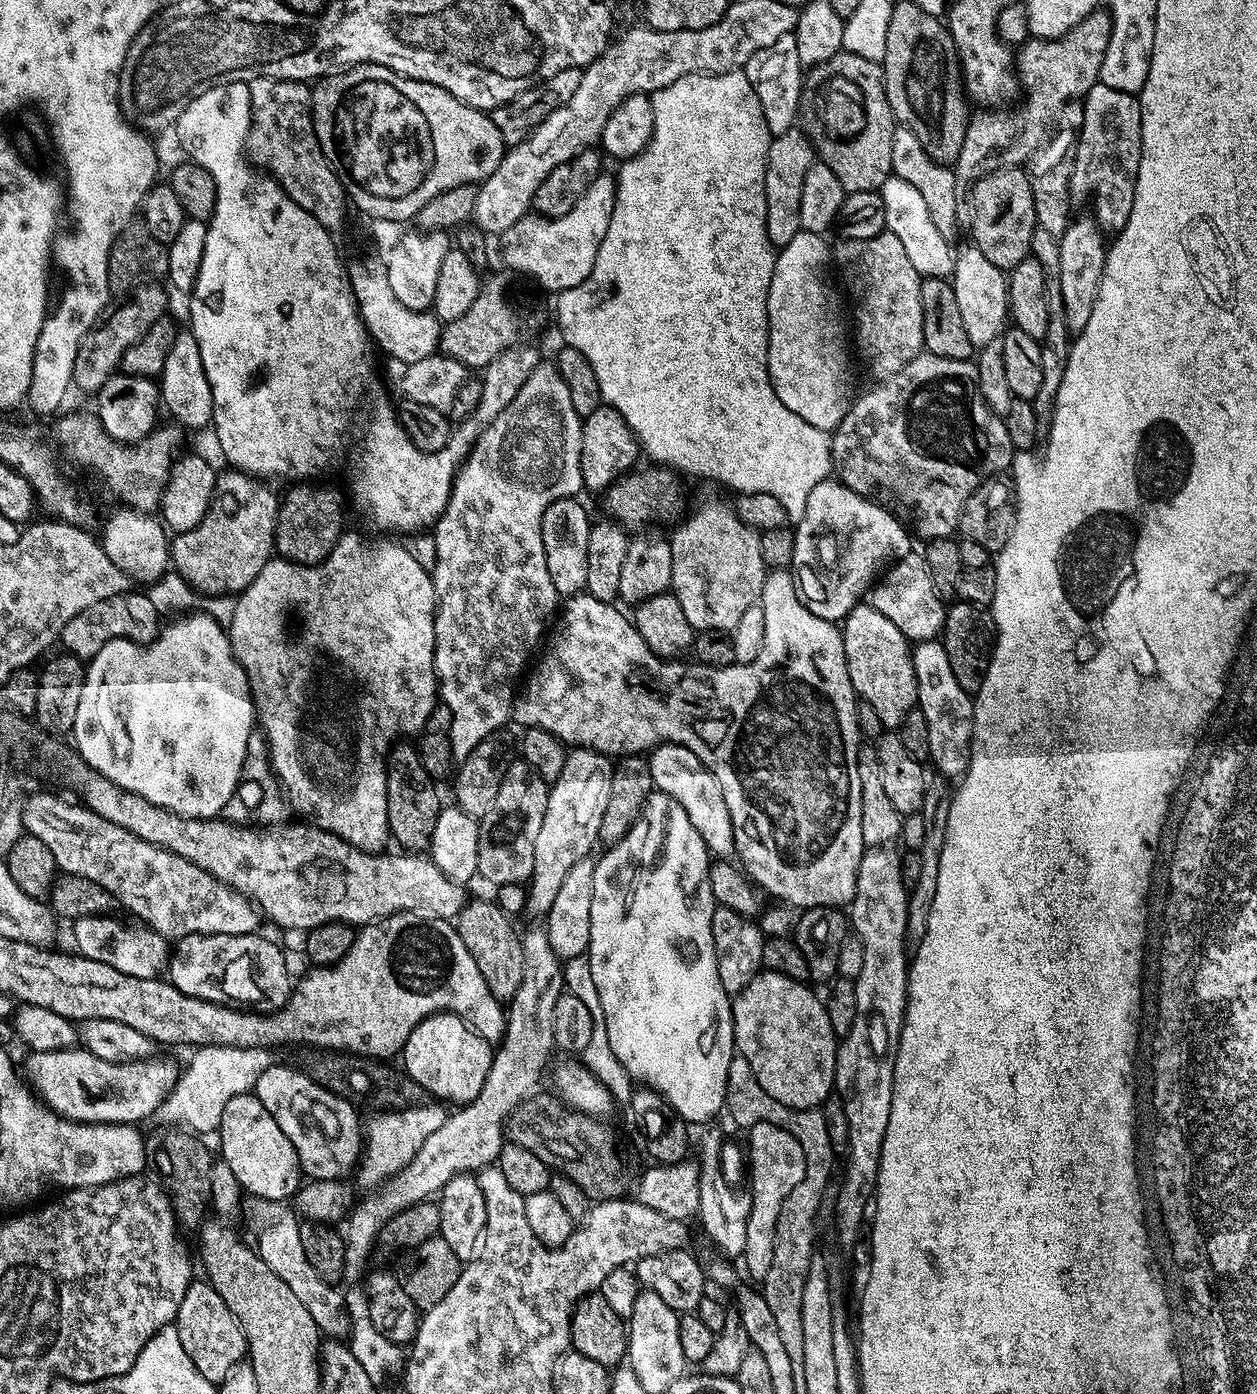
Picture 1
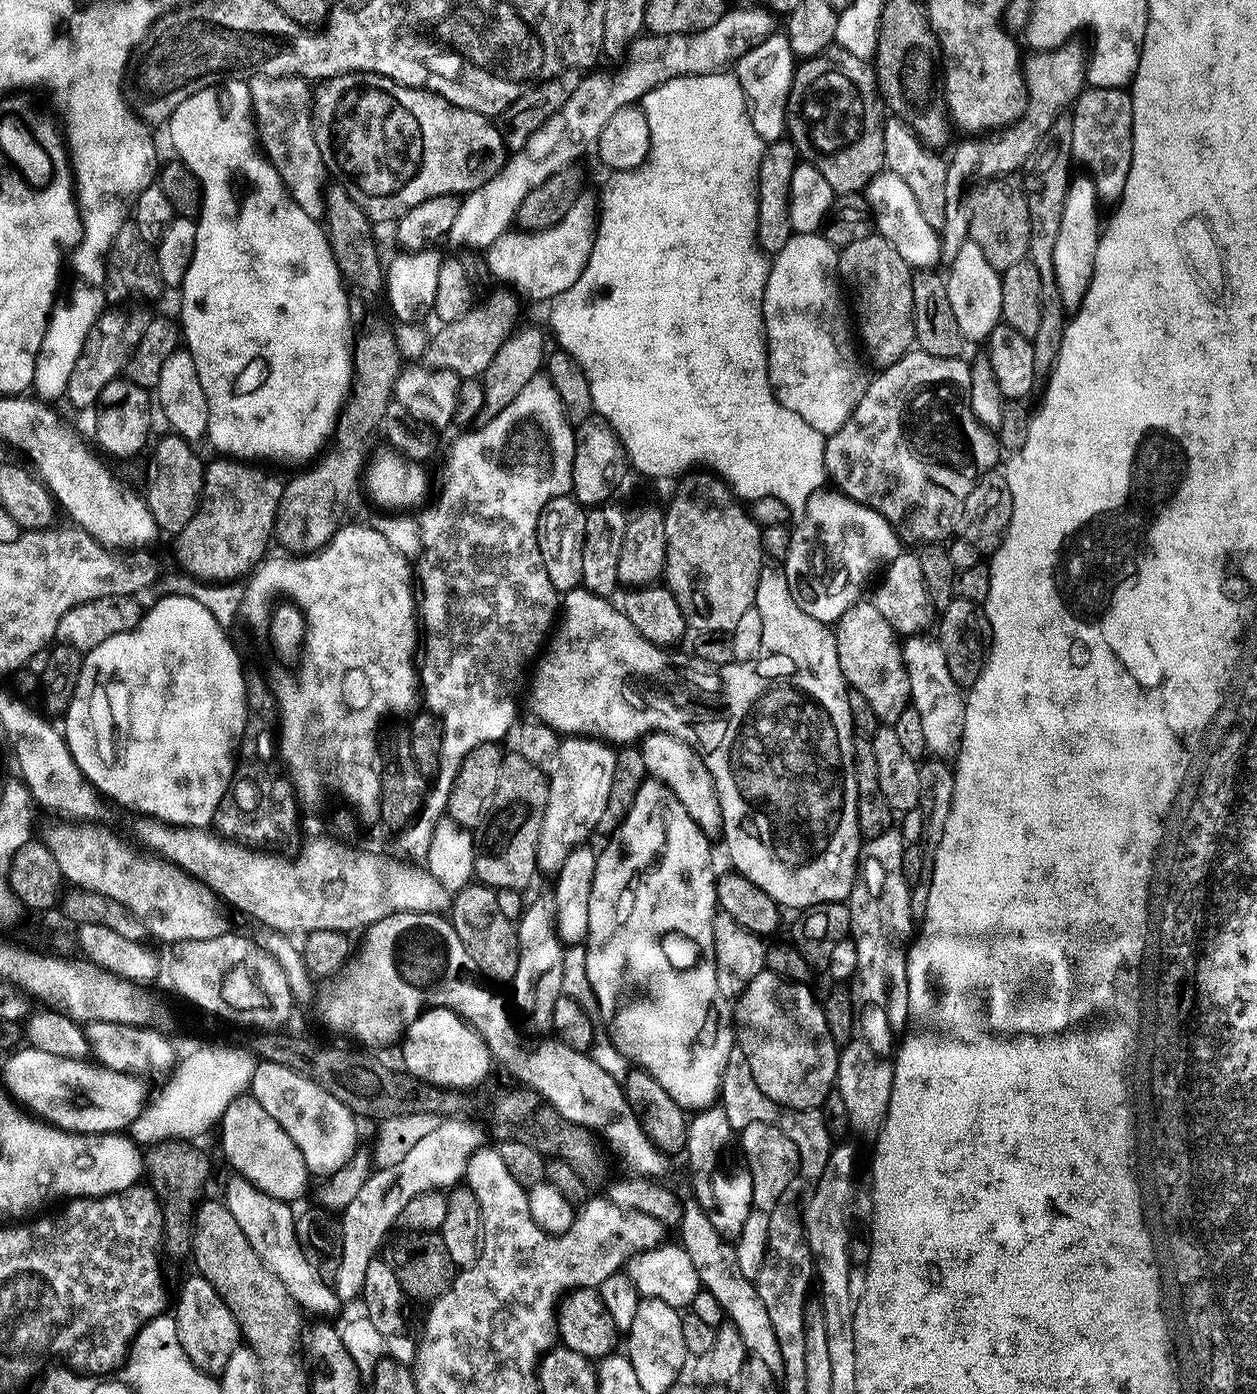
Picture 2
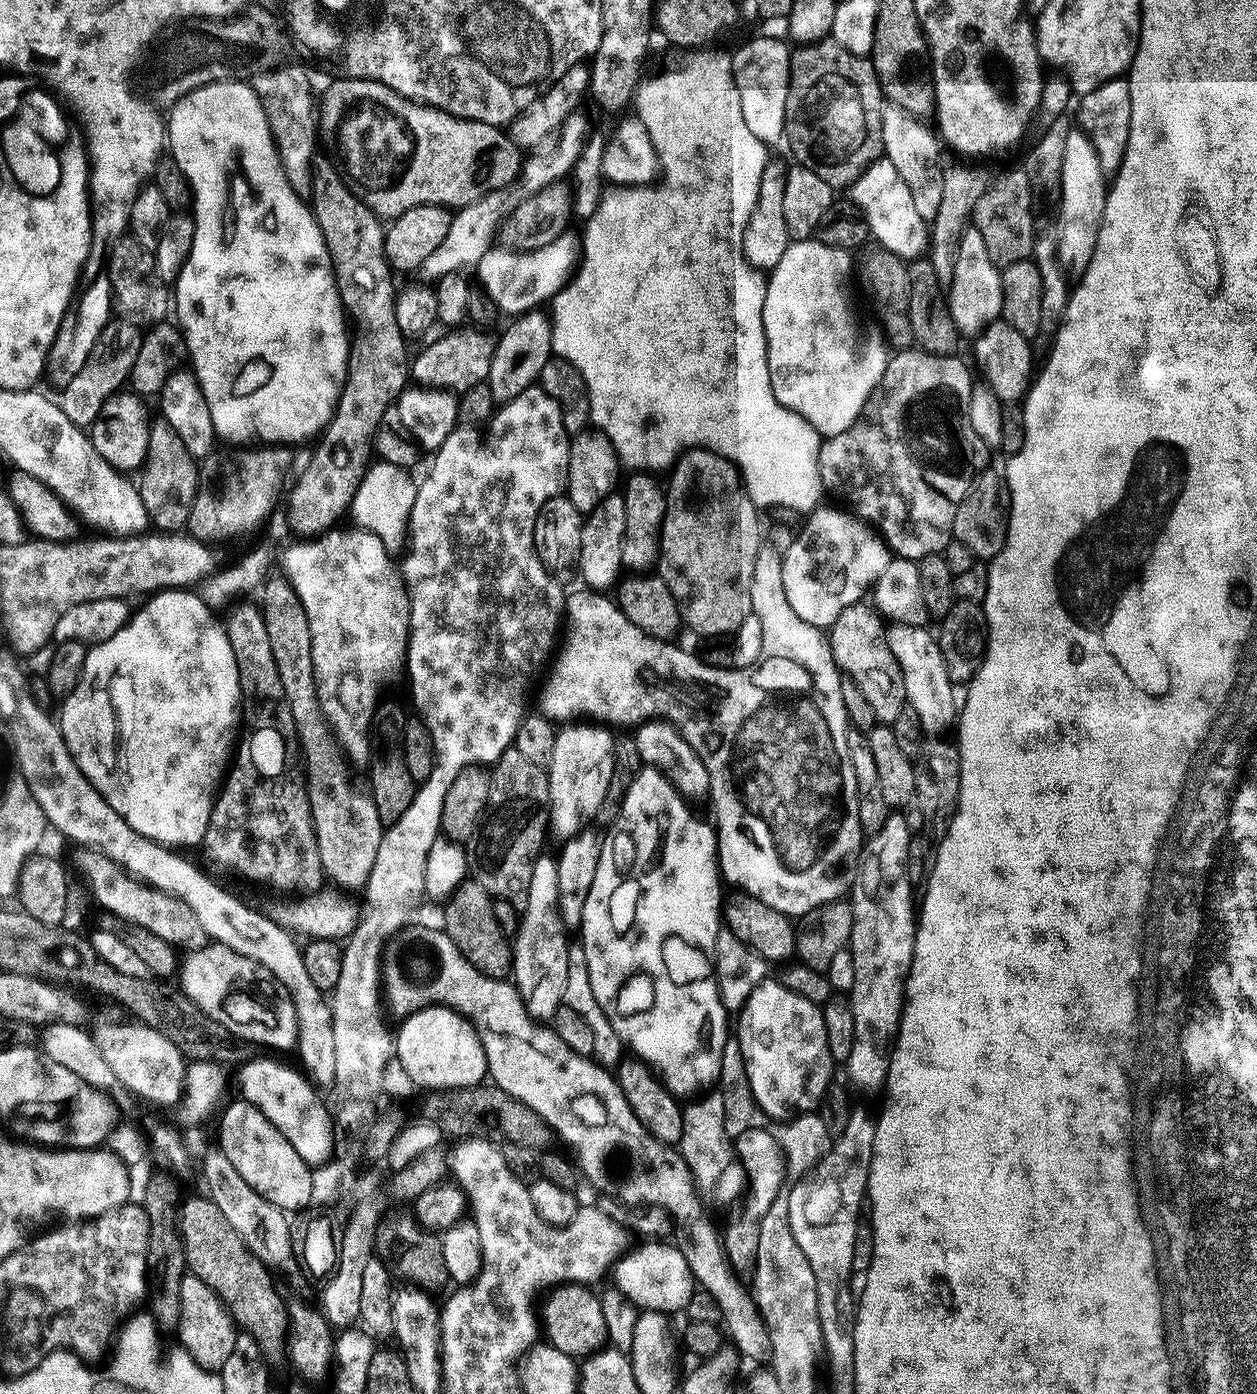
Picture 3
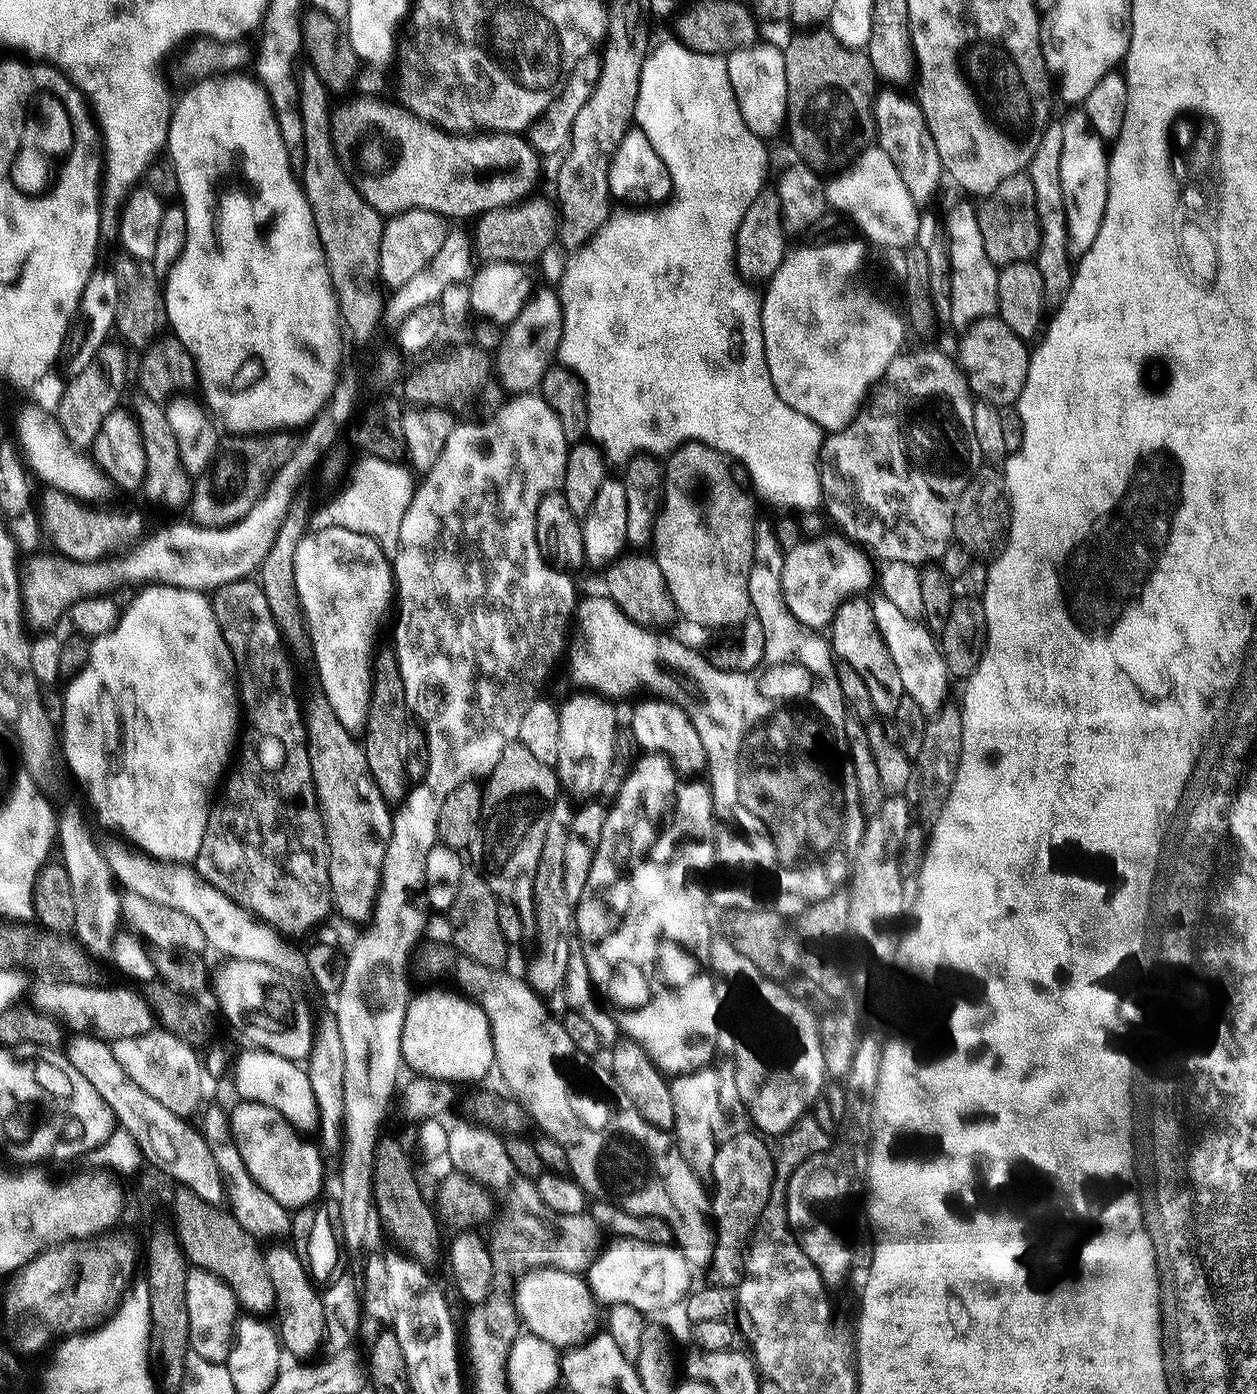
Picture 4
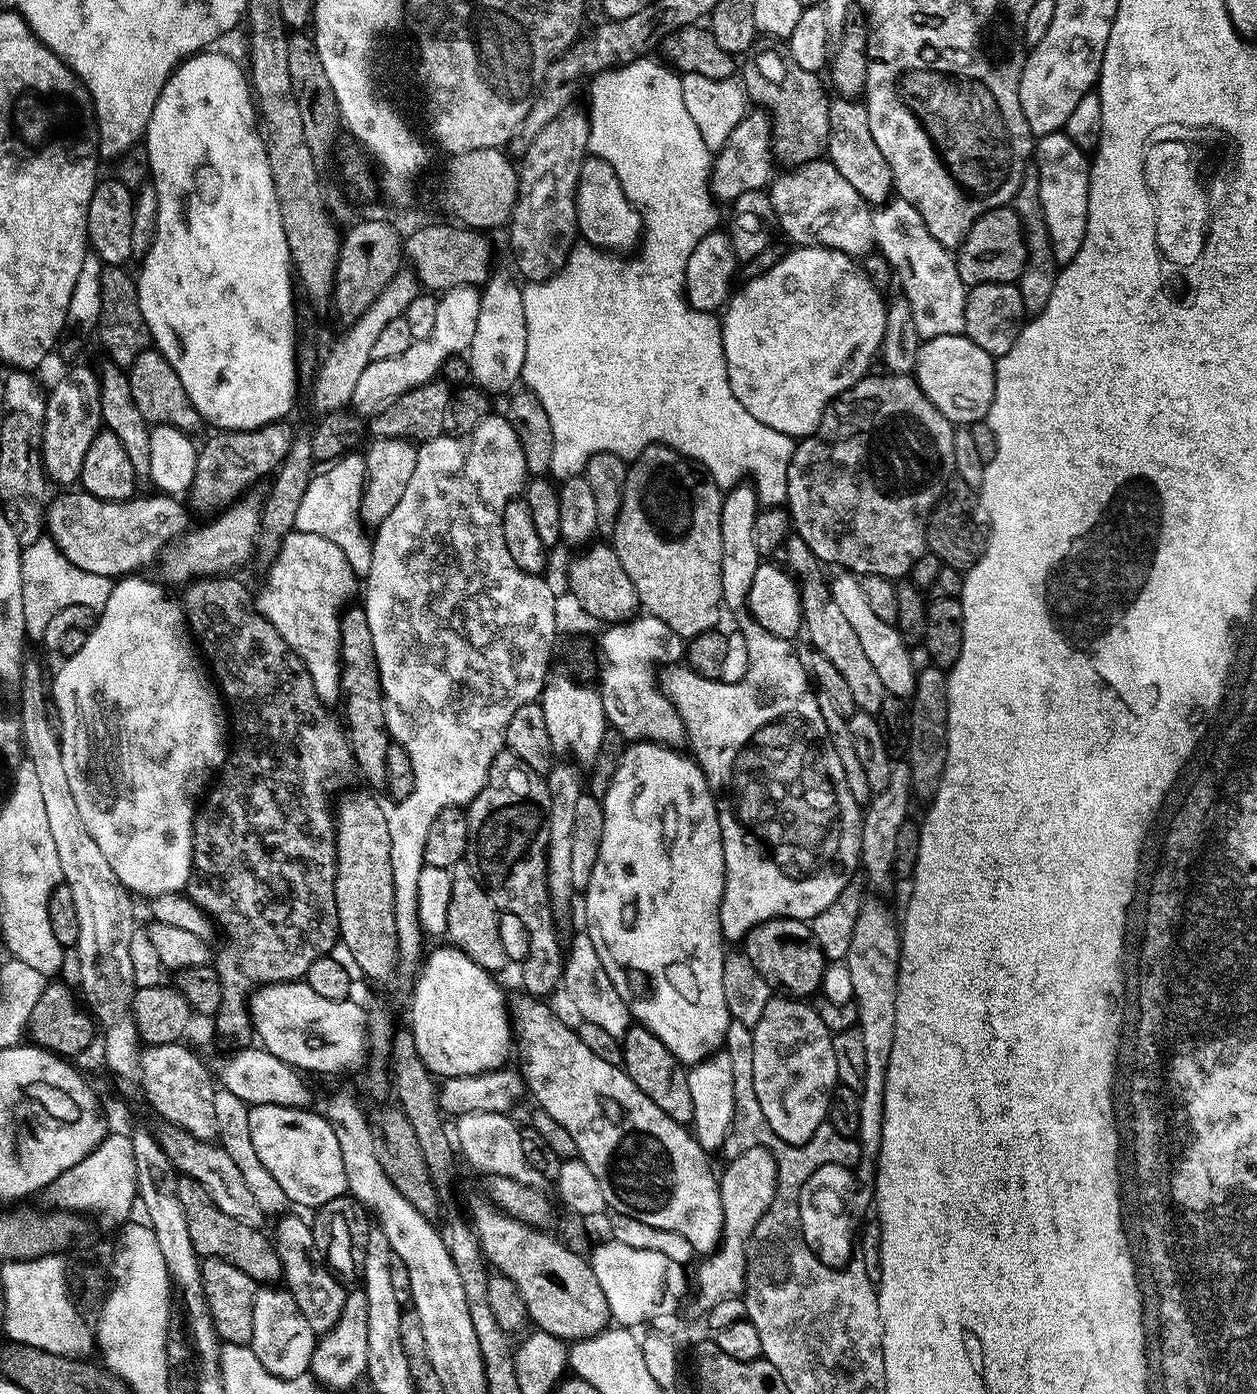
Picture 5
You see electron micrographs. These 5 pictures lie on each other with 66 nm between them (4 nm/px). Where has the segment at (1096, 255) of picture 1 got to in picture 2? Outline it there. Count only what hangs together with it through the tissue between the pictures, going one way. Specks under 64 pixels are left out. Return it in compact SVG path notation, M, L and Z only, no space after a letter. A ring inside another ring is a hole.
M1077 175L1069 183L1066 206L1062 210L1062 226L1058 226L1058 242L1054 242L1054 278L1058 278L1058 294L1062 294L1064 308L1075 310L1084 300L1094 274L1094 254L1098 250L1102 231L1100 204L1102 197L1091 175Z

